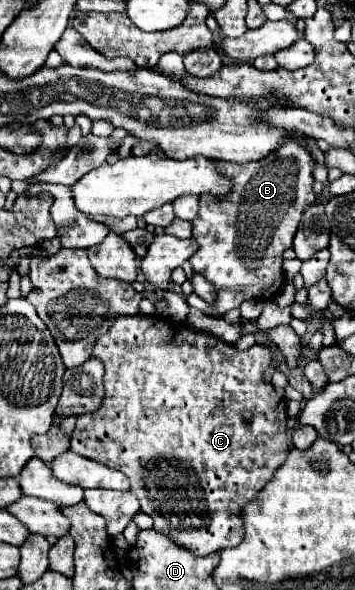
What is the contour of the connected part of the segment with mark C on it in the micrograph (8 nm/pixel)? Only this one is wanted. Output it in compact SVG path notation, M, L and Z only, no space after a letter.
M137 313L137 315L117 315L113 319L111 329L95 341L91 357L103 361L105 365L105 377L103 377L105 399L95 413L85 413L77 417L77 425L71 435L71 449L87 459L99 461L111 469L119 469L121 473L125 473L131 481L131 493L137 495L141 503L141 511L153 517L153 529L167 535L175 545L185 547L195 555L209 555L209 553L217 553L221 549L235 547L237 543L241 543L241 519L239 519L241 505L257 497L257 491L263 489L263 485L269 481L273 471L285 461L291 449L289 435L287 435L287 403L275 393L273 385L263 379L263 373L275 363L273 349L269 345L255 343L253 347L241 351L235 345L225 343L217 335L211 335L205 331L203 333L191 331L185 325L173 323L161 315Z

